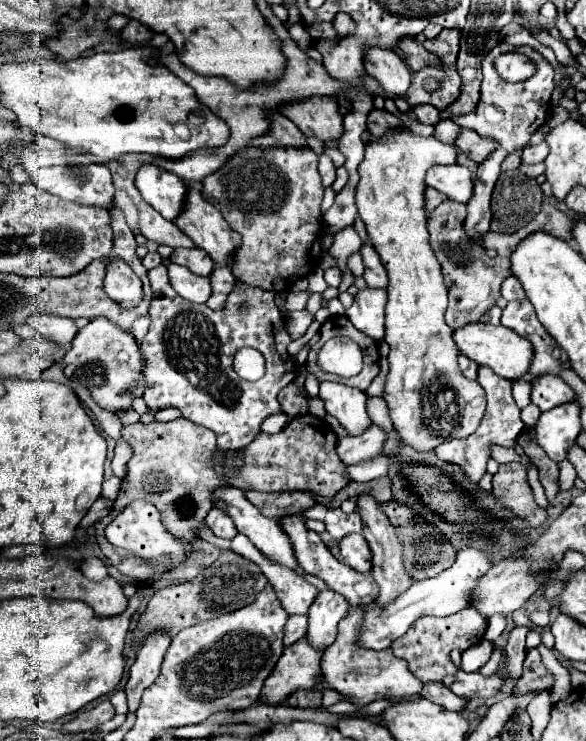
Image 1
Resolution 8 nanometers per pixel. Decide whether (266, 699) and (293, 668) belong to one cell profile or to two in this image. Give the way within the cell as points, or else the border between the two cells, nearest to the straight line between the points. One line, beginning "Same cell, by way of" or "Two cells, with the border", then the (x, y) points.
Same cell, by way of (285, 678)

